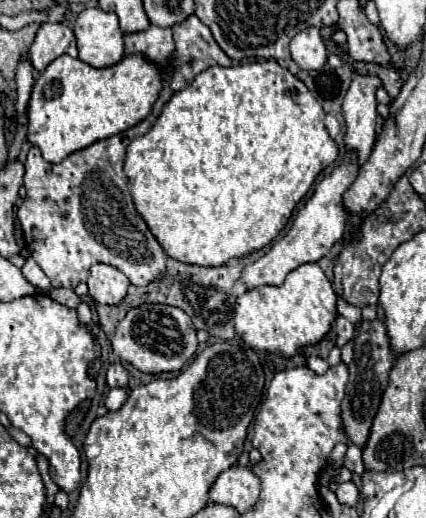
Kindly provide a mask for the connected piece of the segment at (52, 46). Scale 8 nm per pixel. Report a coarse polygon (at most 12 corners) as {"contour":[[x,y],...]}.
{"contour":[[43,23],[29,49],[43,73],[59,55],[77,57],[65,23]]}

